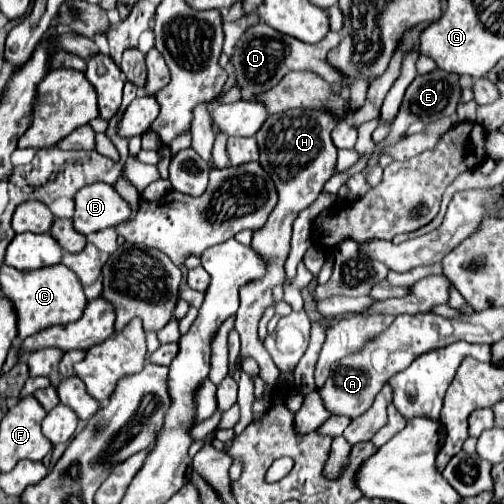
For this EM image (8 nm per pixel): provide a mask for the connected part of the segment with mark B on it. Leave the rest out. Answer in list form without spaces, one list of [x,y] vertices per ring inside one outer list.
[[[85,185],[75,195],[73,225],[79,233],[89,235],[131,217],[129,203],[115,191],[113,185]]]

